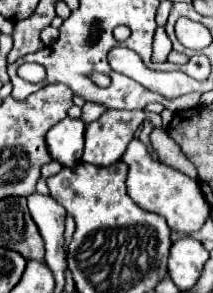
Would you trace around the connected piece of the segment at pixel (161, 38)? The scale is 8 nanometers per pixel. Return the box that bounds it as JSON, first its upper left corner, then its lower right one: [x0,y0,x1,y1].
[153,28,171,62]

